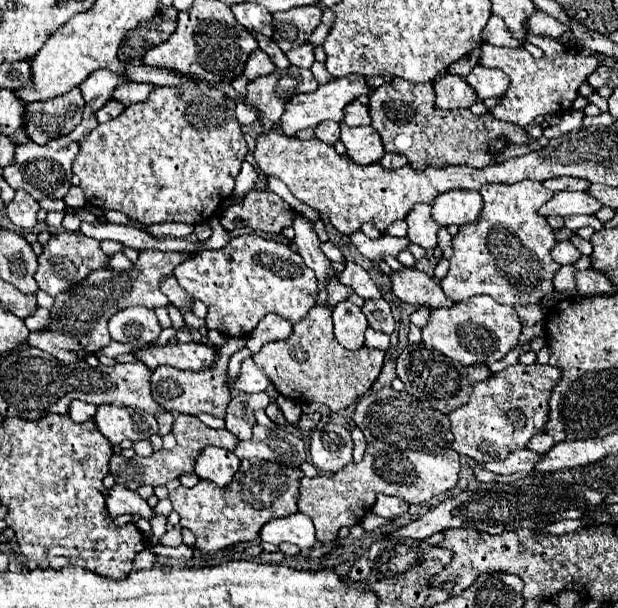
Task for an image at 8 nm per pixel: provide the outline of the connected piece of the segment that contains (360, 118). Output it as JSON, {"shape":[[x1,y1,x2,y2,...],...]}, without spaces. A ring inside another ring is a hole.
{"shape":[[353,101,349,103,345,109,345,123,351,125,351,127,359,127,359,125,371,125,371,117,369,117,369,109,367,105,361,105,359,101]]}

